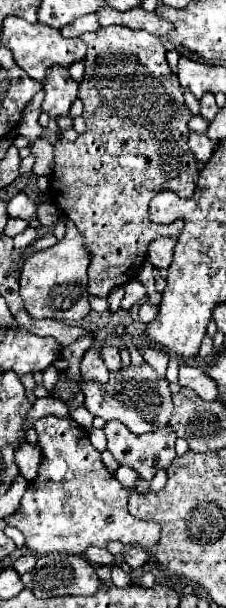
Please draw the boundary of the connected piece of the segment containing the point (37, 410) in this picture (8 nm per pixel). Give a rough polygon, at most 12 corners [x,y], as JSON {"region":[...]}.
{"region":[[51,396],[35,400],[25,430],[43,416],[69,416],[69,406]]}

